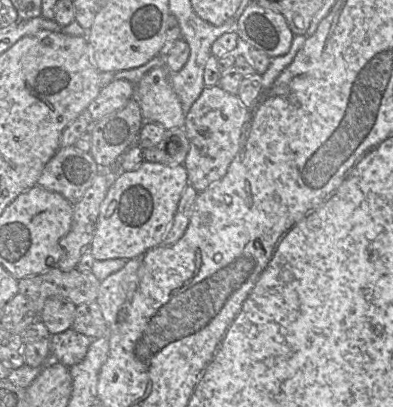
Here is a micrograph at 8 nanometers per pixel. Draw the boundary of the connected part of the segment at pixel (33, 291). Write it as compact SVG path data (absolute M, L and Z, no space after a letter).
M52 268L42 274L18 280L18 294L32 301L39 320L48 298L61 296L79 306L96 302L99 287L100 281L92 272L80 272L77 269L63 271Z

